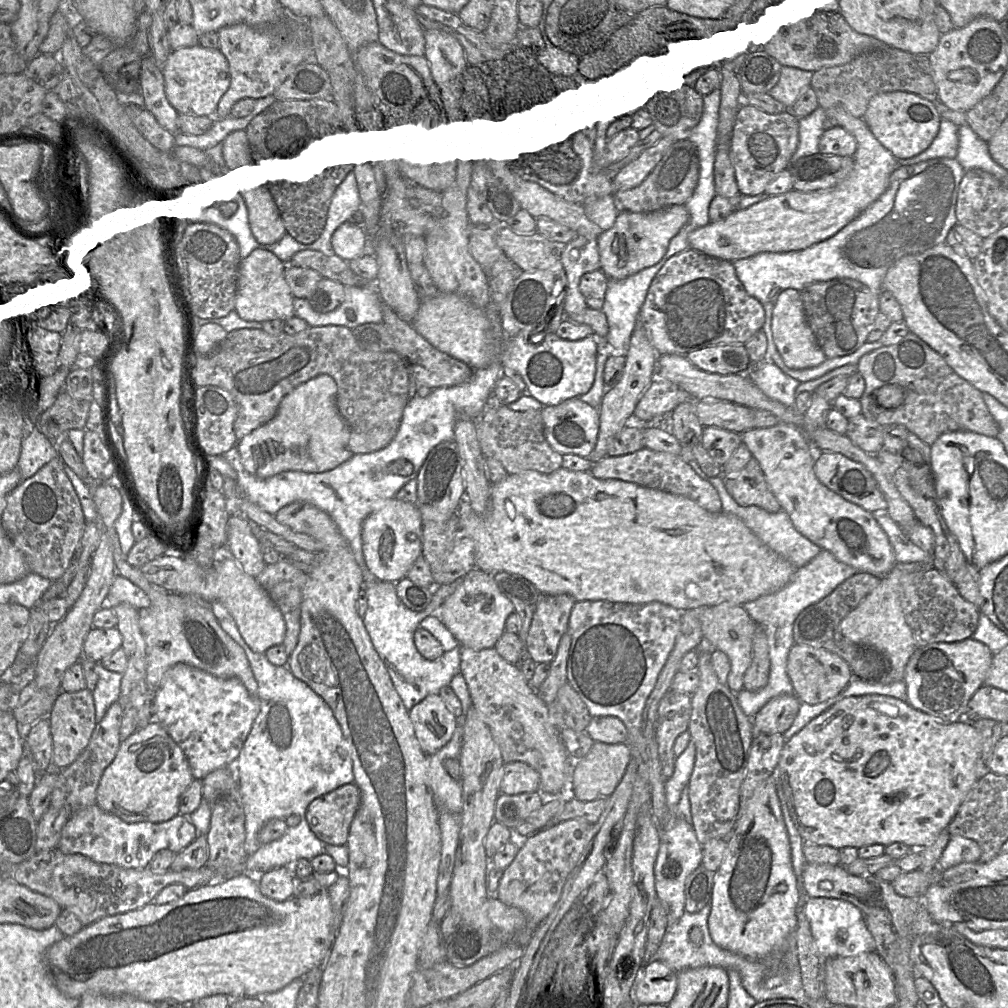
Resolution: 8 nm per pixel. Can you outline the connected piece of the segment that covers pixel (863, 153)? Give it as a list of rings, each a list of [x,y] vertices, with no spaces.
[[[839,106],[829,108],[825,112],[828,119],[843,127],[856,140],[856,150],[853,155],[854,165],[850,174],[828,189],[812,192],[800,192],[792,189],[780,195],[763,195],[761,201],[748,208],[737,208],[724,220],[710,222],[692,231],[688,236],[691,249],[731,262],[763,252],[785,253],[804,250],[835,235],[882,195],[888,186],[891,174],[898,167],[898,160],[876,140],[863,118],[854,117]]]

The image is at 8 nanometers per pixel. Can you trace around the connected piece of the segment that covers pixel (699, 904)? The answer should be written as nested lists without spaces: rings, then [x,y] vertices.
[[[700,865],[685,882],[685,911],[697,913],[707,904],[711,905],[714,872]]]

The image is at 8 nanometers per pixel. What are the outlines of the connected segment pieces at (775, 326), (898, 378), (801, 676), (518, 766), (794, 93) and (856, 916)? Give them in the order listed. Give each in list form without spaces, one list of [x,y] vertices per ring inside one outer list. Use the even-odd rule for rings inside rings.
[[[788,288],[778,295],[772,311],[771,330],[777,351],[790,369],[813,368],[827,359],[808,325],[800,292],[796,289]]]
[[[909,332],[899,342],[890,346],[883,346],[863,355],[857,364],[858,373],[865,381],[865,389],[861,396],[861,414],[868,420],[877,422],[881,426],[899,424],[931,446],[939,436],[947,432],[970,431],[988,437],[996,438],[999,427],[982,399],[982,392],[961,378],[928,344],[915,334]],[[899,384],[906,390],[906,396],[901,405],[886,409],[876,400],[876,391],[882,386]]]
[[[796,644],[791,647],[787,658],[787,674],[791,681],[794,694],[809,705],[827,701],[842,692],[853,679],[849,665],[837,654],[823,648]]]
[[[514,761],[504,763],[500,781],[500,792],[504,794],[520,794],[538,791],[540,775],[530,765]]]
[[[781,66],[779,80],[768,94],[789,110],[810,86],[812,73],[795,67]]]
[[[807,898],[803,904],[803,912],[810,924],[818,954],[823,960],[876,951],[876,943],[867,929],[865,915],[850,902],[835,898]],[[840,931],[847,934],[845,941],[838,939]]]

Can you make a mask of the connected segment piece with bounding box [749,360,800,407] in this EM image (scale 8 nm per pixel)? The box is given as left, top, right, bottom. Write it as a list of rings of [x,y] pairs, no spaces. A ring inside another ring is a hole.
[[[765,360],[759,365],[753,365],[749,376],[769,398],[788,407],[795,405],[795,392],[800,382],[783,373],[773,362]]]

